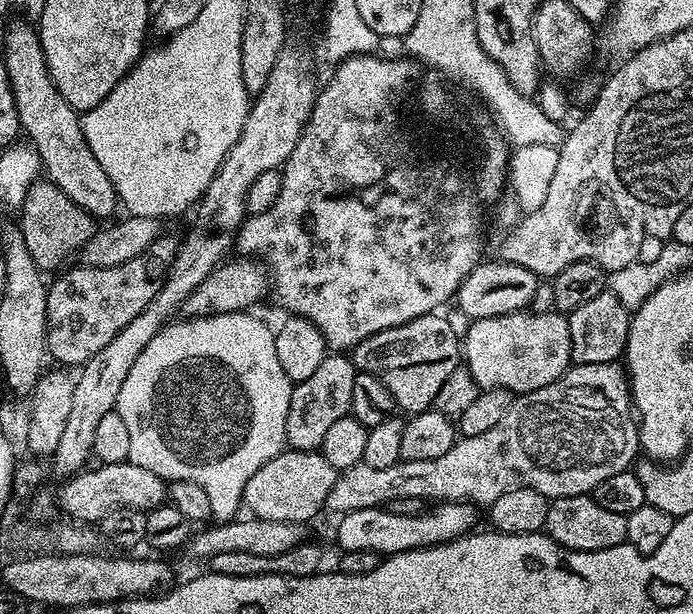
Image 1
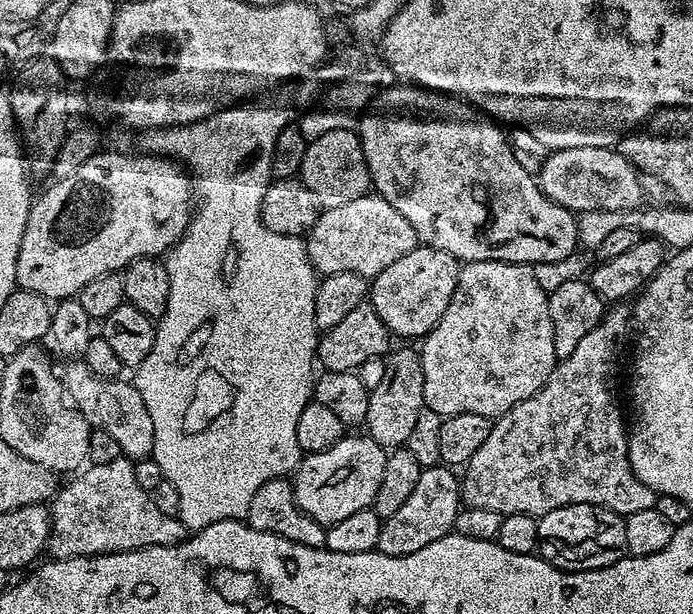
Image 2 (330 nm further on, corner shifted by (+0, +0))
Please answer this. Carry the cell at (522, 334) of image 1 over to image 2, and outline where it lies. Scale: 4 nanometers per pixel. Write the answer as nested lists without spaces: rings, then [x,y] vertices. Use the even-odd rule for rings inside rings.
[[[469,260],[458,274],[454,298],[446,306],[446,314],[423,337],[418,351],[424,375],[424,407],[434,410],[441,418],[454,414],[482,414],[495,418],[506,414],[518,402],[533,396],[556,369],[554,322],[550,322],[548,293],[538,286],[534,267],[487,260]]]

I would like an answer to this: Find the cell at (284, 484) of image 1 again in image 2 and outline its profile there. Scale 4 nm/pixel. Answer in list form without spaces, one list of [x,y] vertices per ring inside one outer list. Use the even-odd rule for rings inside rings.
[[[367,434],[345,435],[333,448],[325,452],[309,452],[301,459],[294,473],[294,487],[298,506],[310,518],[322,525],[337,524],[349,514],[372,507],[386,470],[388,452]]]

